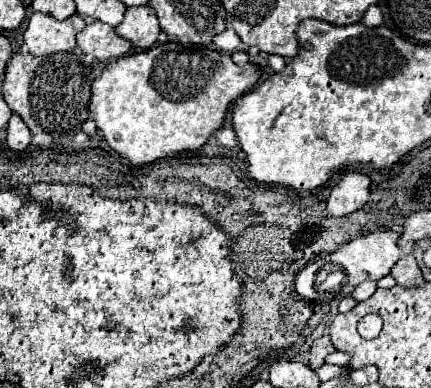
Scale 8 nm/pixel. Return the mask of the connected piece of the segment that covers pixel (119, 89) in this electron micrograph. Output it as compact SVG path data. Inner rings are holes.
M173 42L157 44L151 50L135 52L123 56L115 62L109 62L101 76L91 82L91 102L89 114L97 124L97 130L103 132L105 142L133 166L149 164L165 156L179 154L183 150L201 148L209 134L223 126L229 104L251 90L259 80L259 68L255 64L245 64L239 68L229 54L217 52L205 46L173 46Z

